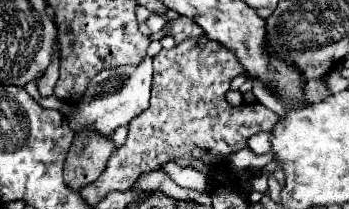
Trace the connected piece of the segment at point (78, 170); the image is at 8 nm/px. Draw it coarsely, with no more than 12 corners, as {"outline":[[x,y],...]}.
{"outline":[[77,134],[65,184],[77,192],[101,176],[113,150],[105,136]]}

